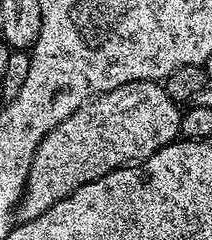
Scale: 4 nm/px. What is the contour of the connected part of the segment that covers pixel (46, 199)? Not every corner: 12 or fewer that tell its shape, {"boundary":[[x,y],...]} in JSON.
{"boundary":[[154,80],[92,97],[38,146],[21,221],[180,136]]}

